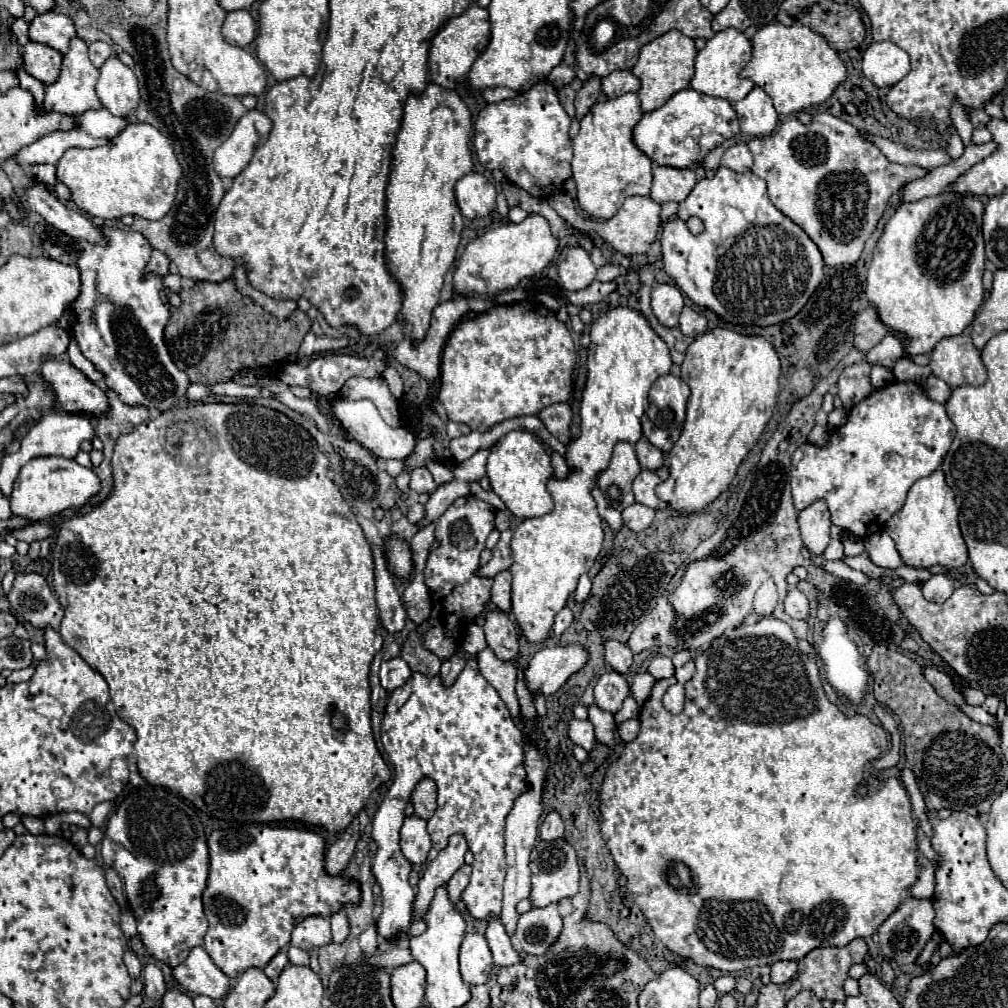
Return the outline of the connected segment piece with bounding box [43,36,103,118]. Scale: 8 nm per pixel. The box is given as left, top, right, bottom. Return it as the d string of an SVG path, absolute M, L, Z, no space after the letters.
M73 38L69 52L63 56L63 66L61 66L61 74L57 78L57 82L53 82L51 86L45 88L45 100L43 100L43 110L45 112L61 112L61 114L69 114L69 116L81 116L87 110L99 110L103 108L101 100L95 94L95 84L99 78L99 70L91 64L89 56L87 56L87 44L81 38Z

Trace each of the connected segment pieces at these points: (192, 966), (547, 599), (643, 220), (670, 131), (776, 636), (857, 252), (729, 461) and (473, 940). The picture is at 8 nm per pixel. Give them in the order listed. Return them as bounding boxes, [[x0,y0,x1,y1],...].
[[171,946,231,998],[511,306,671,644],[547,191,661,256],[633,88,739,168],[601,618,919,972],[749,114,927,266],[655,328,781,516],[459,934,493,986]]

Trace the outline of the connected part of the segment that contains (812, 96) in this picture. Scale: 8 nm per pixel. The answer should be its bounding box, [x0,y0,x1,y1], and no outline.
[741,22,847,114]

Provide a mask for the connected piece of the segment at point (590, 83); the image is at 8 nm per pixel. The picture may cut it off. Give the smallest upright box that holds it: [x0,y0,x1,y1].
[575,76,601,120]

